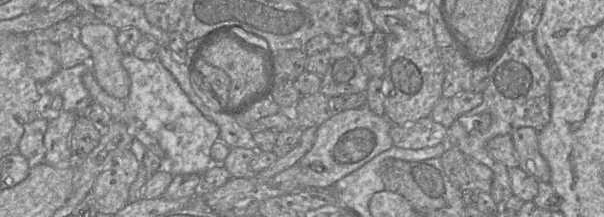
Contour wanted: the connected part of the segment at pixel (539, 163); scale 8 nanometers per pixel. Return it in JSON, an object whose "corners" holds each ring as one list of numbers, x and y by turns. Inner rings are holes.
{"corners":[[521,127,511,135,519,167,537,181,549,182,550,169,539,151,538,130,533,127]]}

